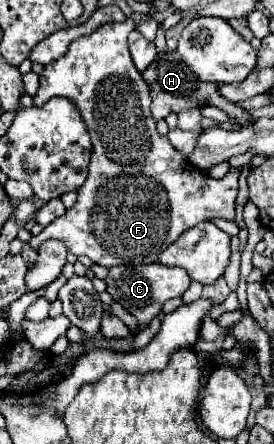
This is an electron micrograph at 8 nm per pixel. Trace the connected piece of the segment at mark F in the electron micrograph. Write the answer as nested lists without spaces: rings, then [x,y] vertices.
[[[131,17],[121,23],[101,25],[91,35],[75,39],[69,45],[67,53],[61,59],[47,63],[43,73],[39,75],[39,89],[33,95],[33,105],[43,107],[51,97],[67,97],[69,101],[73,101],[87,125],[93,151],[87,181],[77,189],[77,203],[67,209],[63,217],[49,223],[37,237],[29,239],[33,251],[37,251],[37,247],[47,239],[63,239],[75,257],[87,255],[101,267],[127,263],[143,265],[155,263],[159,253],[165,251],[183,231],[203,221],[211,221],[215,217],[235,221],[237,179],[241,169],[231,167],[223,179],[213,179],[197,167],[191,167],[191,163],[169,143],[169,139],[157,133],[155,119],[149,111],[149,87],[143,81],[141,73],[135,71],[127,47],[127,35],[135,27],[137,25]]]

